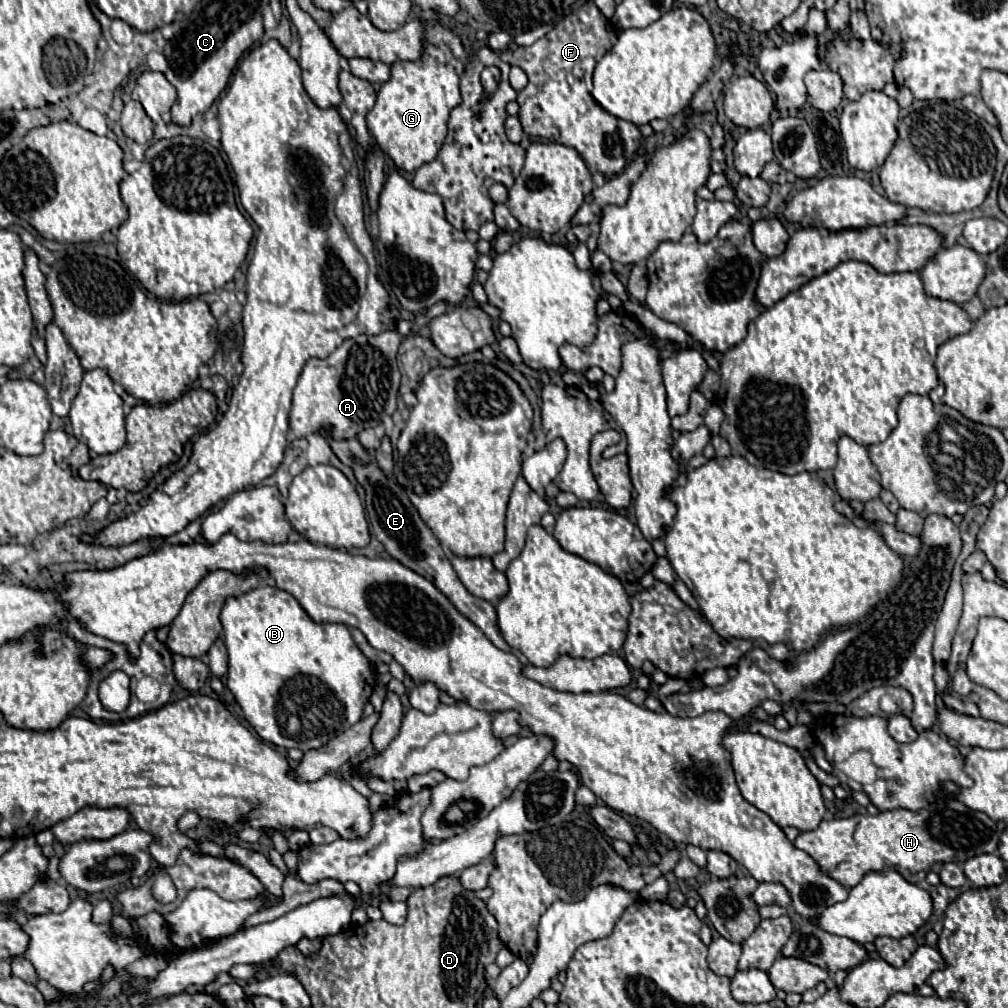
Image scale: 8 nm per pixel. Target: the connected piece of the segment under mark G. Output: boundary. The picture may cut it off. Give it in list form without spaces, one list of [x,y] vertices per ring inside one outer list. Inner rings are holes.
[[[425,21],[423,25],[425,25],[425,33],[423,33],[425,49],[423,49],[421,59],[419,61],[397,61],[391,65],[391,79],[381,85],[375,107],[365,117],[367,129],[369,129],[371,137],[375,139],[375,143],[379,145],[379,149],[383,153],[387,153],[401,171],[407,171],[407,173],[417,171],[421,165],[425,165],[437,157],[437,153],[445,141],[445,135],[447,135],[449,113],[461,101],[459,77],[469,59],[457,33],[453,33],[451,29],[445,29],[439,21]]]

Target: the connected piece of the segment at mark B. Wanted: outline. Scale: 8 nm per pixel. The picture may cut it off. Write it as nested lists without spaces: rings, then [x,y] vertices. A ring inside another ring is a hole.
[[[261,585],[261,587],[255,587],[239,597],[229,597],[221,609],[221,623],[223,623],[223,641],[225,641],[225,647],[227,647],[227,653],[229,653],[229,673],[227,673],[227,687],[229,691],[233,693],[235,701],[239,703],[239,707],[243,709],[243,715],[245,719],[249,721],[249,725],[257,731],[257,735],[267,741],[267,743],[273,743],[277,747],[297,747],[301,751],[309,751],[309,749],[319,749],[323,747],[327,741],[335,739],[339,733],[343,733],[345,729],[349,729],[351,725],[355,725],[361,717],[363,717],[363,707],[365,703],[369,701],[369,695],[375,687],[375,669],[373,665],[369,663],[369,659],[359,651],[357,643],[353,641],[349,629],[343,625],[343,623],[315,623],[307,613],[305,609],[299,605],[299,601],[287,593],[287,591],[281,591],[277,587],[271,587],[271,585]]]

